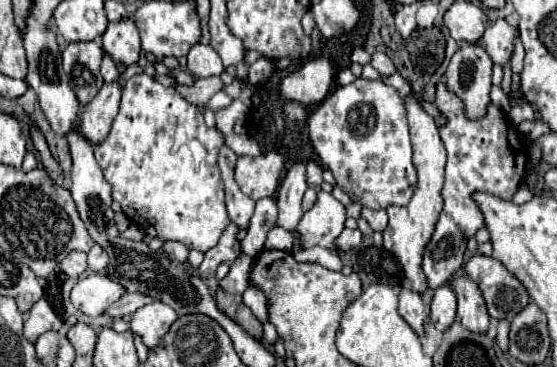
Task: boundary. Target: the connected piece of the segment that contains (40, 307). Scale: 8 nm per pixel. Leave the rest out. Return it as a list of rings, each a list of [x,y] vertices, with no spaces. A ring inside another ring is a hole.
[[[39,299],[25,319],[25,339],[29,343],[35,343],[43,331],[59,331],[63,321],[55,315],[53,307],[47,303],[47,299]]]

